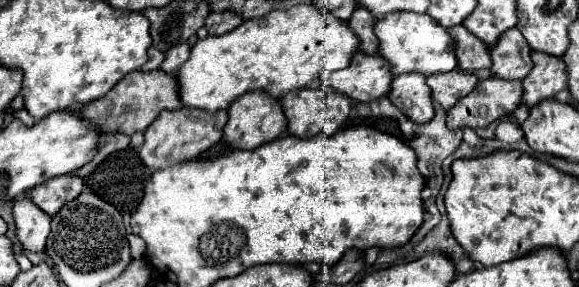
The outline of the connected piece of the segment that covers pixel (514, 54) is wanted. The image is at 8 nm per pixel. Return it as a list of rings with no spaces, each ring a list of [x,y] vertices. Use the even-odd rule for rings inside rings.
[[[517,27],[501,35],[499,43],[491,49],[491,57],[491,71],[501,79],[523,79],[533,69],[529,43],[525,37],[521,37],[521,31]]]

